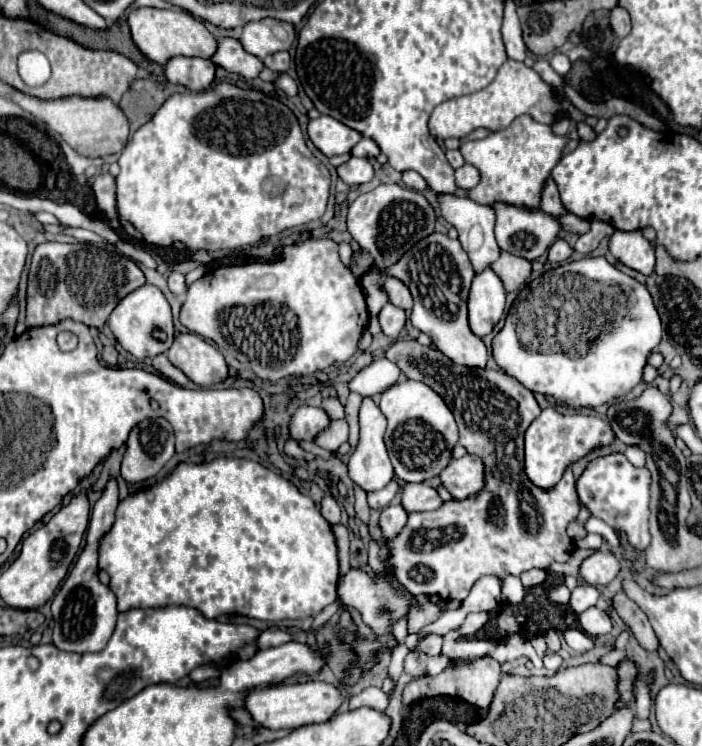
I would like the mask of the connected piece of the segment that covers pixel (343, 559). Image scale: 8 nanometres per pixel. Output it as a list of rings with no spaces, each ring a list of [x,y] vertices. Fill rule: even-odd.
[[[343,525],[333,527],[335,539],[337,539],[337,549],[339,549],[339,563],[341,563],[341,575],[345,575],[345,571],[349,571],[349,533]]]

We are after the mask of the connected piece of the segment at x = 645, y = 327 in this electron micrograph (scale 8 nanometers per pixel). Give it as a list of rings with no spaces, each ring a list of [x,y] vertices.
[[[583,257],[579,261],[569,261],[569,263],[563,263],[547,273],[543,273],[541,277],[533,279],[519,295],[517,299],[513,301],[511,309],[509,309],[509,315],[505,319],[505,325],[503,329],[495,335],[493,339],[493,357],[497,361],[497,365],[513,379],[517,379],[523,387],[527,387],[529,391],[533,393],[541,393],[545,397],[555,397],[557,401],[561,401],[563,405],[567,407],[573,407],[573,409],[579,409],[579,407],[599,407],[599,405],[607,405],[611,401],[615,401],[617,397],[623,397],[627,395],[637,383],[641,383],[641,377],[643,377],[643,369],[647,365],[647,357],[651,355],[651,351],[659,345],[661,341],[661,335],[663,335],[663,325],[661,325],[661,319],[659,319],[659,313],[653,305],[653,299],[651,299],[651,293],[647,291],[645,285],[641,285],[639,281],[635,281],[633,277],[621,273],[619,269],[615,269],[611,263],[607,263],[605,257]]]

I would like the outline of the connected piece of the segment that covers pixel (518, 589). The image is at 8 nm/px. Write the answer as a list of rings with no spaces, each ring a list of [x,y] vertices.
[[[509,575],[509,579],[503,579],[501,581],[501,587],[503,587],[503,603],[507,605],[519,605],[525,597],[525,589],[521,585],[519,579],[513,579]]]

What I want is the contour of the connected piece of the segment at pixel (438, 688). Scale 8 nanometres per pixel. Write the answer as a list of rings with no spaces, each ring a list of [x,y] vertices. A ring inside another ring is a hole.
[[[483,657],[483,659],[477,659],[475,663],[471,663],[471,665],[463,667],[463,669],[447,667],[441,675],[413,679],[403,689],[403,705],[415,705],[417,701],[437,697],[437,695],[445,695],[445,697],[459,697],[465,703],[487,711],[491,707],[491,703],[493,703],[493,697],[495,697],[499,681],[501,681],[501,665],[491,657]]]

